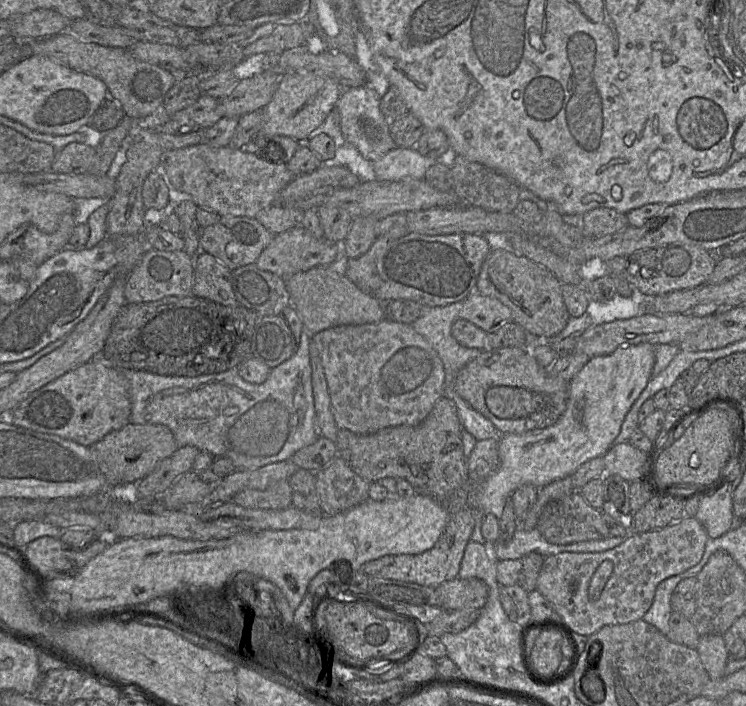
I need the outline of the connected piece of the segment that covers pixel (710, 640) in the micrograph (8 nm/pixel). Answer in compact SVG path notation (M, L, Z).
M710 634L701 636L696 650L710 679L725 676L729 654L723 635Z

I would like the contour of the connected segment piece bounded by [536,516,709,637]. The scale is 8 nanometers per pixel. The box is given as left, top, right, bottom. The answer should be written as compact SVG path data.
M684 516L663 528L643 533L631 533L618 546L601 552L561 552L546 556L537 578L538 590L553 606L574 633L587 636L604 626L626 624L643 618L651 607L656 588L663 580L678 575L701 560L708 535L701 523Z

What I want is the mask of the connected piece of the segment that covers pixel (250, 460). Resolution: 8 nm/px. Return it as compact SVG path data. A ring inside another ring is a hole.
M302 331L299 347L293 356L271 369L268 378L261 384L251 384L244 381L240 377L237 368L229 369L220 373L205 374L196 377L163 376L147 371L119 369L120 373L129 383L132 405L129 423L140 425L165 425L172 431L178 447L190 445L196 447L199 449L199 451L209 452L213 456L226 456L232 460L235 470L251 470L265 466L267 464L290 459L298 450L313 444L319 437L319 432L316 425L316 414L312 389L312 368L309 355L310 336L312 335L309 335L306 331Z

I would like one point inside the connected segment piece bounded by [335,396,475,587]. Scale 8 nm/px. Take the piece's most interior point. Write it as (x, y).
(430, 456)

